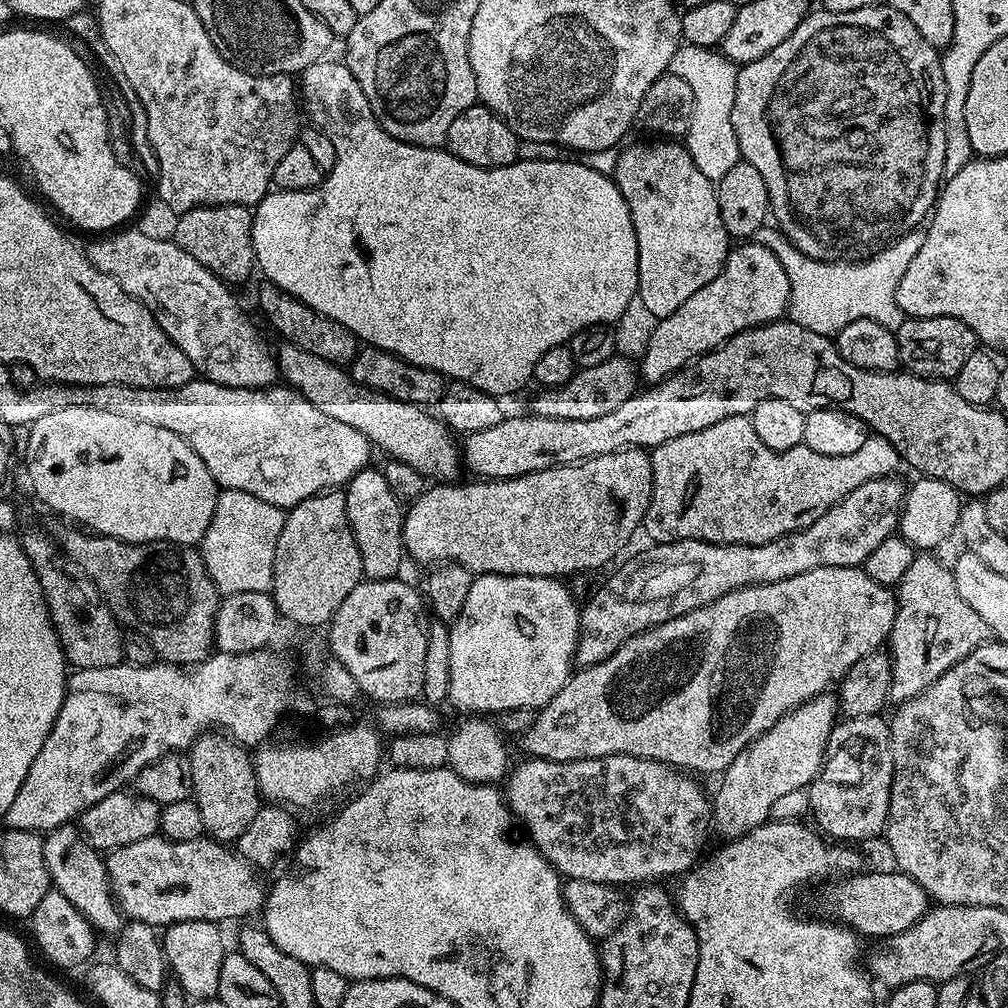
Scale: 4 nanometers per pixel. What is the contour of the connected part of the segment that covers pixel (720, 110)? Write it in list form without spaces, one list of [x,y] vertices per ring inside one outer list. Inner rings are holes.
[[[682,46],[674,54],[670,72],[692,88],[692,117],[686,137],[690,158],[694,158],[694,166],[698,166],[706,178],[713,182],[720,180],[730,166],[742,159],[732,121],[734,90],[738,86],[737,65],[727,60],[723,51]]]

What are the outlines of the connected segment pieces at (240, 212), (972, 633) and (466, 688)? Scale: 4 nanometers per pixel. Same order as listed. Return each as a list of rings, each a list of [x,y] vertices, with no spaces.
[[[204,204],[201,208],[191,208],[179,213],[176,219],[176,233],[174,239],[176,245],[194,262],[206,266],[215,276],[220,277],[225,282],[232,280],[244,280],[256,268],[256,255],[254,254],[254,242],[252,241],[252,208],[243,208],[240,204]]]
[[[917,555],[916,560],[910,562],[910,570],[902,574],[900,583],[895,589],[896,613],[892,623],[892,632],[886,641],[892,657],[892,677],[888,698],[893,705],[903,704],[905,700],[922,694],[922,690],[938,682],[938,678],[942,678],[942,674],[946,674],[950,666],[962,662],[966,654],[978,650],[978,646],[987,644],[993,639],[990,626],[986,626],[981,616],[963,600],[962,594],[958,594],[958,586],[954,582],[951,567],[947,563],[944,565],[942,561],[935,560],[932,556],[935,555]]]
[[[550,576],[475,577],[466,602],[450,624],[450,690],[448,700],[460,712],[499,714],[515,708],[546,707],[550,698],[566,686],[574,671],[576,643],[580,640],[578,600],[568,593],[567,583]]]

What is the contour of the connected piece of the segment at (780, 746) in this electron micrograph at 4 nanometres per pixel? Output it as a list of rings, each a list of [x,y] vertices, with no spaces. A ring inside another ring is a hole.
[[[821,694],[814,696],[805,704],[800,704],[793,712],[788,712],[770,730],[766,730],[752,743],[747,744],[730,762],[730,766],[724,769],[719,777],[720,789],[712,800],[712,822],[715,831],[720,831],[724,838],[735,838],[746,834],[750,829],[757,828],[771,817],[771,808],[778,798],[785,797],[791,791],[807,789],[816,775],[820,773],[820,767],[824,765],[824,751],[828,745],[828,739],[832,729],[838,723],[838,700],[835,695]]]

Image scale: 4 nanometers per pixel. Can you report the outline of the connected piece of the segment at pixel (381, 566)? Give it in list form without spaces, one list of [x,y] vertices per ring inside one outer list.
[[[369,466],[354,474],[354,478],[348,481],[343,489],[346,498],[346,518],[350,522],[350,530],[354,534],[354,542],[358,546],[358,554],[362,558],[362,570],[364,576],[370,580],[390,580],[397,575],[400,563],[406,560],[404,550],[404,514],[402,502],[390,490],[383,471],[379,467]]]

